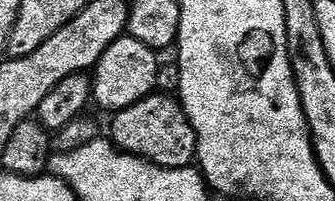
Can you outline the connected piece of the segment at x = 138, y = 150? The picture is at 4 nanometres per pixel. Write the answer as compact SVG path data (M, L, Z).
M153 91L149 97L126 107L111 118L110 140L123 153L145 157L158 167L186 169L196 161L196 132L186 115L184 106L175 96Z

